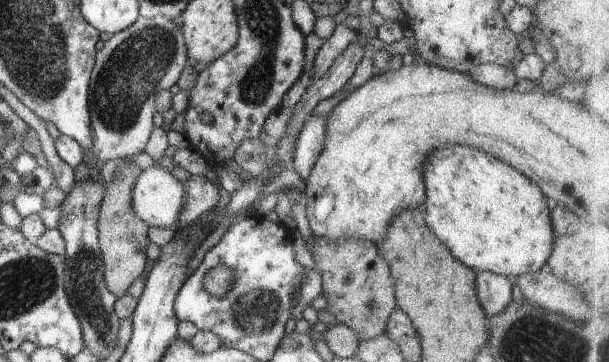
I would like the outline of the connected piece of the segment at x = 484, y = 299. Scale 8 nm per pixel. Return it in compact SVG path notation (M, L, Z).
M491 271L476 272L476 291L479 302L486 312L492 317L501 314L512 301L512 278L496 275Z

